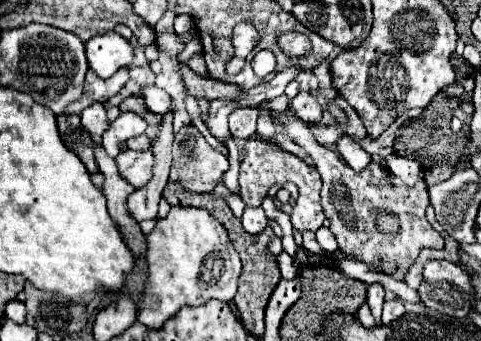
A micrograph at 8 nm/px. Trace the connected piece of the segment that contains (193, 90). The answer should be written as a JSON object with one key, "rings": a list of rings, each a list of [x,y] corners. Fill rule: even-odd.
{"rings":[[[176,60],[176,66],[178,66],[180,80],[182,80],[182,84],[190,96],[196,96],[196,98],[202,96],[206,100],[214,100],[214,98],[240,100],[242,98],[244,90],[238,88],[236,84],[228,84],[222,80],[214,80],[210,76],[196,74],[196,72],[192,72],[192,68],[186,62],[180,62],[180,60]]]}

